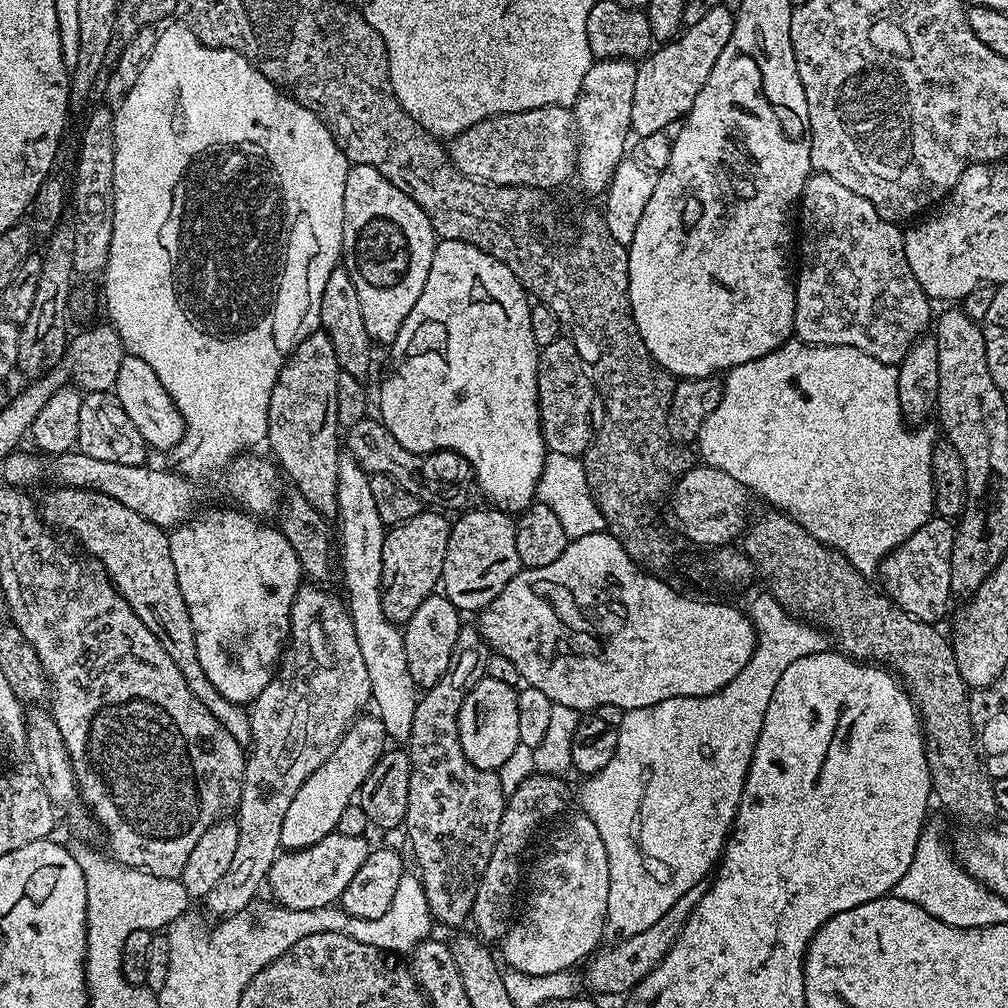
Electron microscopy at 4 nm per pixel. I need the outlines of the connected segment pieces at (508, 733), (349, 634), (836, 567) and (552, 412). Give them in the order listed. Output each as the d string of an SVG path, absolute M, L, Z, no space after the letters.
M484 676L470 690L466 703L458 714L458 730L462 750L474 766L482 770L497 770L514 753L514 748L521 742L518 738L518 698L517 689L506 682Z
M304 582L296 591L292 613L288 619L290 635L276 675L266 686L266 690L262 690L262 694L258 694L258 698L250 705L252 739L244 766L242 794L238 811L235 813L237 816L234 816L234 823L238 826L238 850L234 853L234 859L230 861L226 874L222 874L222 882L218 882L218 886L214 886L214 890L206 898L206 904L216 918L245 911L251 905L248 903L259 894L260 888L262 892L270 866L274 866L282 848L279 839L290 802L293 802L299 787L310 778L310 774L334 754L344 732L365 711L363 708L369 707L372 699L370 677L366 674L365 659L358 650L351 614L340 596L339 600L320 588L323 587Z
M772 510L769 516L760 516L747 525L742 537L742 551L752 559L752 567L768 583L767 591L793 616L809 624L815 624L834 641L835 647L845 656L861 662L879 662L887 666L898 677L908 696L916 704L920 713L920 726L924 730L926 762L930 766L930 778L935 799L941 800L960 820L976 824L997 815L994 798L993 777L982 763L980 749L976 747L976 731L970 718L968 698L970 689L964 683L954 658L949 637L943 636L935 624L915 620L899 606L892 603L883 591L871 588L869 581L849 560L822 543L814 534L807 532L791 516Z
M557 342L549 348L541 348L538 358L538 406L540 407L540 425L544 435L544 446L548 452L583 457L594 439L592 403L597 403L597 400L598 393L593 377L584 367L584 360L571 342Z

